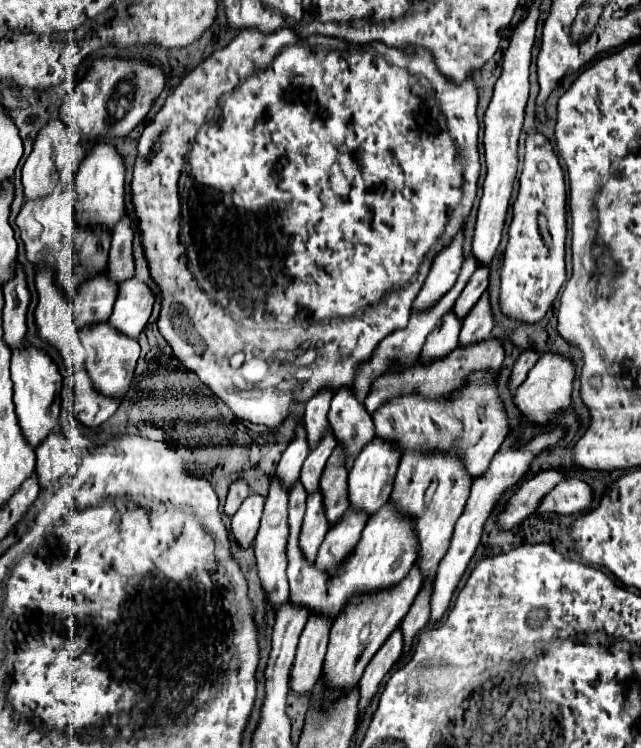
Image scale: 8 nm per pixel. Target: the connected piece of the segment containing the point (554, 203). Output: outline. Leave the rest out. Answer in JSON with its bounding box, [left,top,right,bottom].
[500,134,567,324]

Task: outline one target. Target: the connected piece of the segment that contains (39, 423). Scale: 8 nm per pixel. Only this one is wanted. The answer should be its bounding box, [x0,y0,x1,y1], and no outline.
[12,344,62,448]

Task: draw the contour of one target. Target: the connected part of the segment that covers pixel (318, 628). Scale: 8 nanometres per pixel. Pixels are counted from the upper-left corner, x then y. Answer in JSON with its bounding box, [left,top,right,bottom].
[292,616,330,696]

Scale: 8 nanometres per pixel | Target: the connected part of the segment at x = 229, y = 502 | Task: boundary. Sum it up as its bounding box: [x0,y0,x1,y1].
[224,478,250,516]

